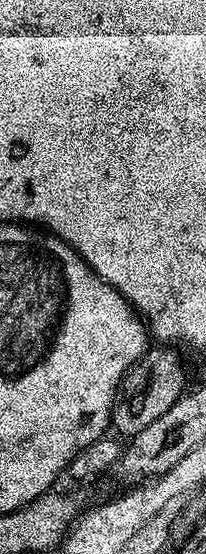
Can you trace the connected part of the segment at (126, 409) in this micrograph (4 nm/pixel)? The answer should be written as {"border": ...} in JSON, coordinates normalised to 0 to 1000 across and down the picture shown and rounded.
{"border":[[[743,625],[704,641],[626,662],[578,702],[578,720],[549,733],[544,771],[573,773],[607,791],[675,783],[675,776],[714,776],[752,755],[791,755],[830,733],[903,706],[898,664],[879,659],[874,634],[820,625]]]}

